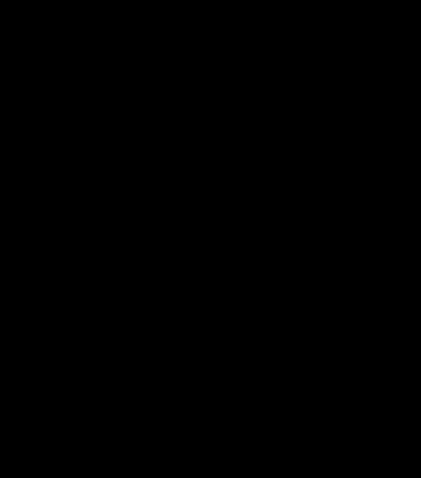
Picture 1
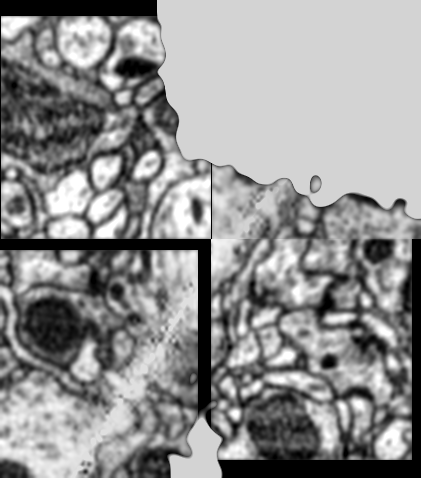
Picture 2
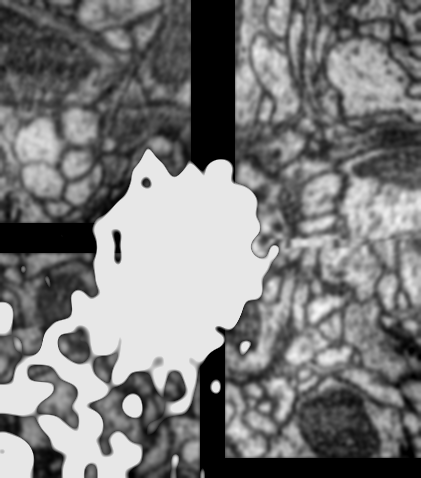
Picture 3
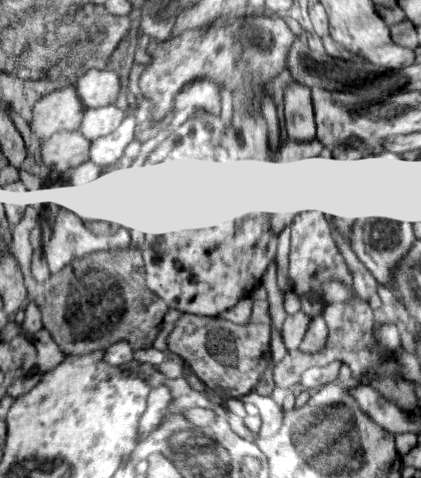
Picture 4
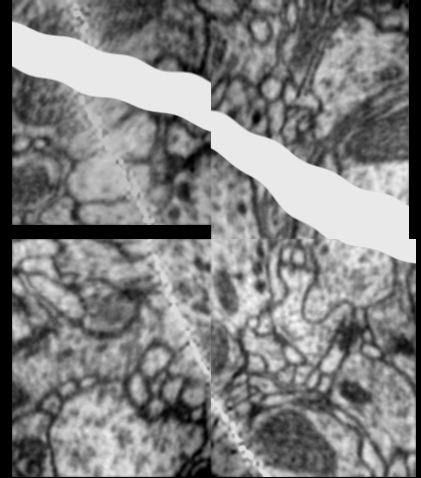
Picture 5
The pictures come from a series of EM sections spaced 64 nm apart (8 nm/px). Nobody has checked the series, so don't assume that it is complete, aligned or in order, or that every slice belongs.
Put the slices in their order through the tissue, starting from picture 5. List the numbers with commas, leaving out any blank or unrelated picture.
5, 2, 3, 4

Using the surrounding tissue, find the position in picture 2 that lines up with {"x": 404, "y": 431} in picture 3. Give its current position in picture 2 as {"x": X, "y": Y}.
{"x": 342, "y": 432}

